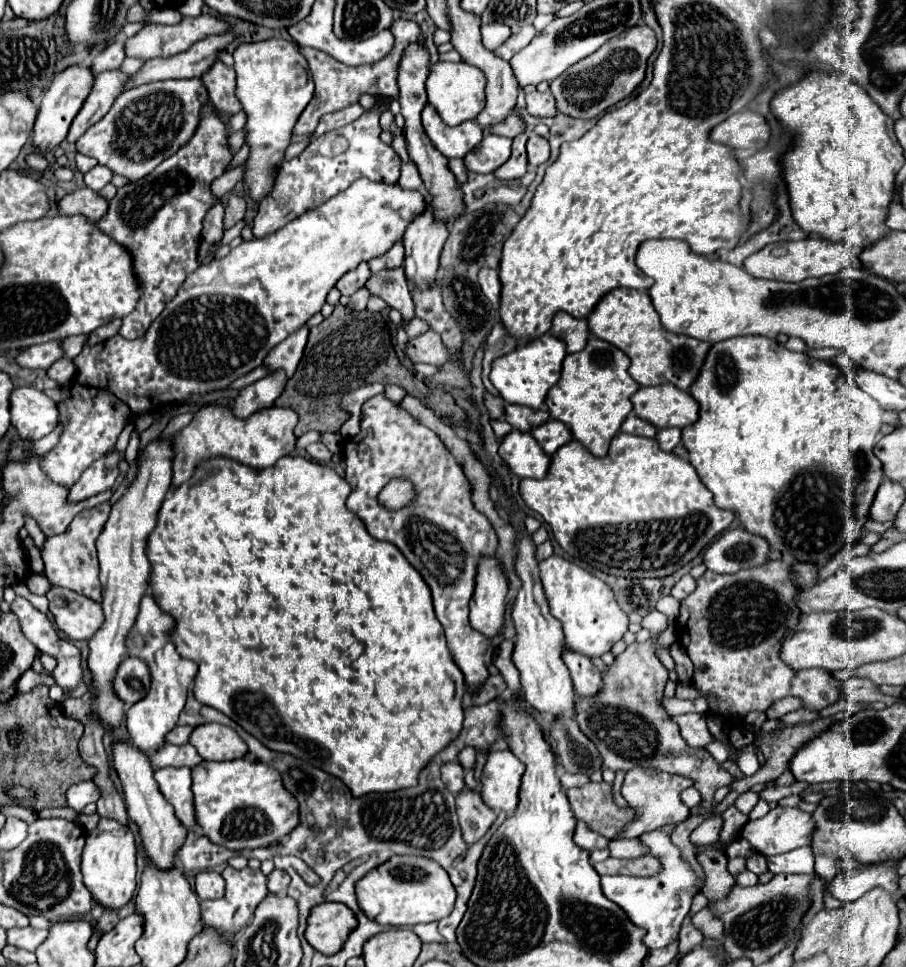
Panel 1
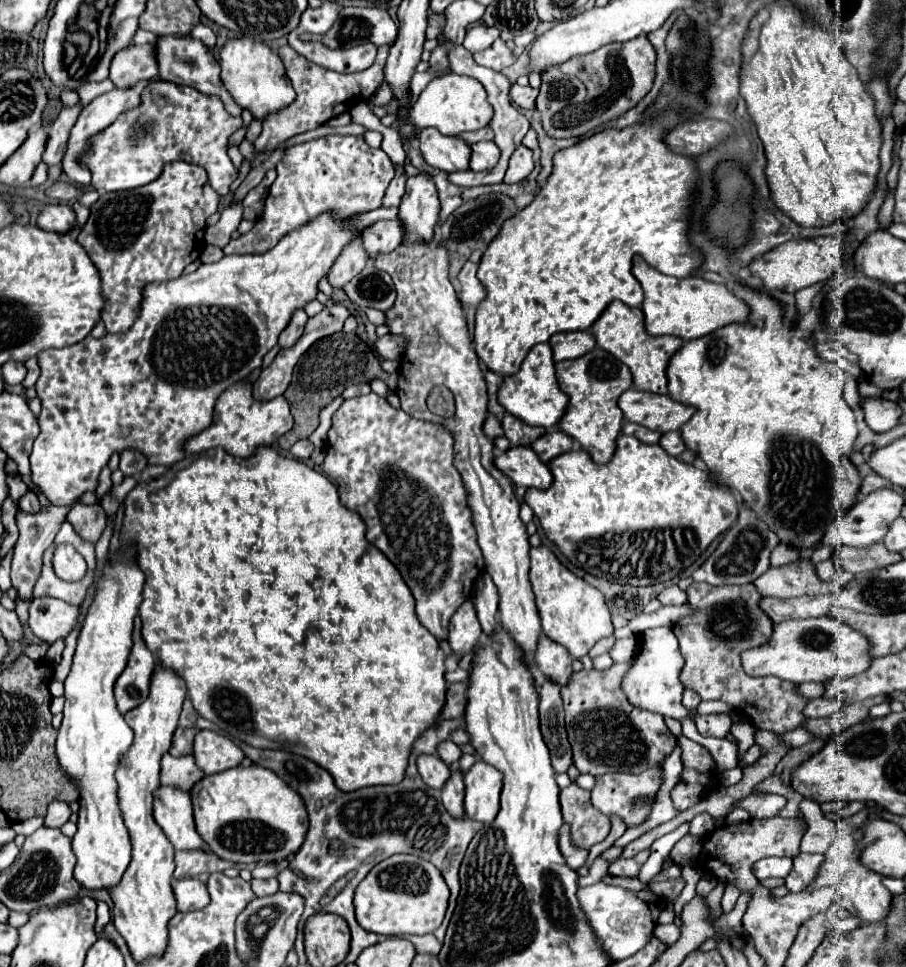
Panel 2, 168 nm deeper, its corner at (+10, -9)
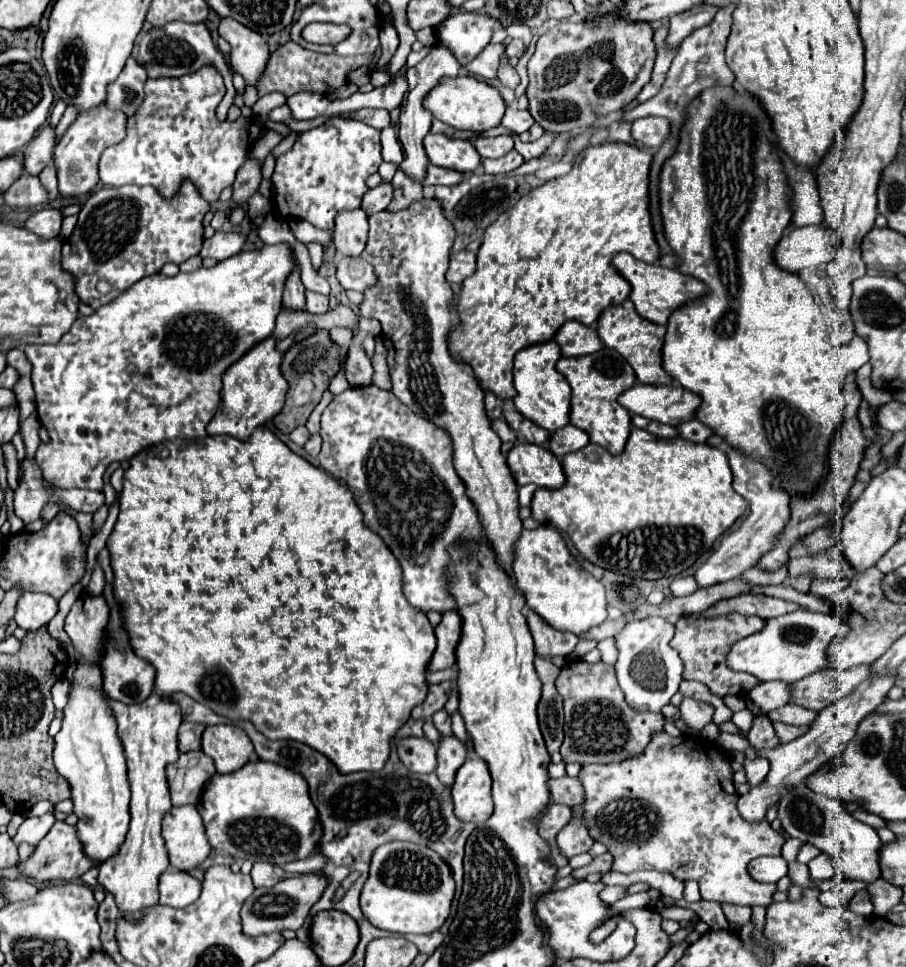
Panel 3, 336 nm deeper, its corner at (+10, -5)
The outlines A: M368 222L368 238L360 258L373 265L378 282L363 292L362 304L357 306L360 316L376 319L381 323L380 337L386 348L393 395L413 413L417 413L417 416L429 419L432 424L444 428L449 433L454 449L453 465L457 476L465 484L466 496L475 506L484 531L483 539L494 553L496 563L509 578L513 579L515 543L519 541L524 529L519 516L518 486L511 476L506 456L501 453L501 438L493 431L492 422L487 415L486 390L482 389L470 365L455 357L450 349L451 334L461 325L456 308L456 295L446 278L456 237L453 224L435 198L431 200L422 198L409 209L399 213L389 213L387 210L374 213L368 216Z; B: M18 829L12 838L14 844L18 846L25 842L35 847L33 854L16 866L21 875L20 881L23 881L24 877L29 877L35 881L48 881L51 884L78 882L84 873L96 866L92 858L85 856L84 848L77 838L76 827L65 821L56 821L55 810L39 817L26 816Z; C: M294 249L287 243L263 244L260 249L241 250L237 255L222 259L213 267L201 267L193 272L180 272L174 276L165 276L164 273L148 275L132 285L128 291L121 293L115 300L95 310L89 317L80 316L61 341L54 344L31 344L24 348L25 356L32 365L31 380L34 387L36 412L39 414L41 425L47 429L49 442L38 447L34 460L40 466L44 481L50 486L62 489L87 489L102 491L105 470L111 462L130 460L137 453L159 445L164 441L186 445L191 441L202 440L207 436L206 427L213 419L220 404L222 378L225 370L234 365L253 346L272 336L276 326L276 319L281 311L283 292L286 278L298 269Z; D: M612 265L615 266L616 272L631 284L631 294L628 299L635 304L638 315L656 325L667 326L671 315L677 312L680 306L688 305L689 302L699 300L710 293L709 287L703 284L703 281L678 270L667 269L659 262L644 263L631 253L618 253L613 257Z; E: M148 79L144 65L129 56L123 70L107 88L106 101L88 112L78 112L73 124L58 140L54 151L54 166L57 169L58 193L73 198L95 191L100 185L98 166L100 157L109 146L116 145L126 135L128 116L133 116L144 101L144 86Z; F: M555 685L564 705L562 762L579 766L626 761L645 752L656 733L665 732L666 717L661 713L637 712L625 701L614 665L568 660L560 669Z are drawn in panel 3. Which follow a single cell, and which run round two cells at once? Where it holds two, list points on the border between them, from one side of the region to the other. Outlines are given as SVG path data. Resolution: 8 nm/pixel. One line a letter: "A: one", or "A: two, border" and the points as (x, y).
A: one
B: two, border (56, 821), (45, 834), (34, 846)
C: one
D: one
E: two, border (106, 101), (105, 103), (111, 108), (116, 108), (127, 116)
F: one

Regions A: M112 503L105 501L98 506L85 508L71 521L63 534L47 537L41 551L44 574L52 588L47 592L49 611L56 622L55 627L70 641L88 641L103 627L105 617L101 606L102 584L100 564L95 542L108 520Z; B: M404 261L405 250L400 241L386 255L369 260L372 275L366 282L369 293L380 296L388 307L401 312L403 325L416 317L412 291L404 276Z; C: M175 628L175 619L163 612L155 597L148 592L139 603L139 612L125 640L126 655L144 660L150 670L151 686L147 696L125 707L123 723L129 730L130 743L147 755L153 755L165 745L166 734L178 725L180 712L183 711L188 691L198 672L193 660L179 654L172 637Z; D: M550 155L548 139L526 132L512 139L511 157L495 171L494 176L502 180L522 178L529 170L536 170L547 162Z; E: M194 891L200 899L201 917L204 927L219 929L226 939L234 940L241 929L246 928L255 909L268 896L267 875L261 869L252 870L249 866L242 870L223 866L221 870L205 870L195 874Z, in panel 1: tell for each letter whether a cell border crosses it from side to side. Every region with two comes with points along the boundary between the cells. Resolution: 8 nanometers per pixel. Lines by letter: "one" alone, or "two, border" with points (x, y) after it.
A: two, border (52, 586), (56, 585), (73, 589), (99, 603)
B: two, border (402, 266), (381, 270), (372, 275)
C: one
D: two, border (529, 132), (525, 142), (527, 167), (529, 169)
E: two, border (221, 870), (221, 875), (225, 880), (223, 894), (217, 898), (200, 901)

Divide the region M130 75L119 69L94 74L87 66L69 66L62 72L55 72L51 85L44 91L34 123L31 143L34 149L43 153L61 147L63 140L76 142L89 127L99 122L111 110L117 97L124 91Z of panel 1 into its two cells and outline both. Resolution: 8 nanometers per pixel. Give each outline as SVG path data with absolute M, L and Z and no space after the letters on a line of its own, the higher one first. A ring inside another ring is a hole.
M77 65L69 66L62 72L55 72L51 85L47 91L44 91L41 104L37 106L38 114L30 140L34 149L43 153L46 150L61 147L60 144L67 139L69 128L75 116L91 93L95 83L95 75L90 67Z
M119 69L100 72L95 75L95 83L83 107L73 120L67 139L76 142L89 127L99 122L111 110L117 97L124 91L130 75Z

